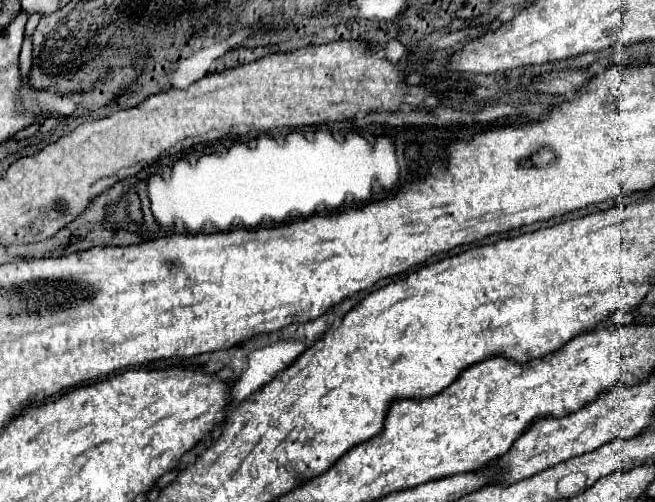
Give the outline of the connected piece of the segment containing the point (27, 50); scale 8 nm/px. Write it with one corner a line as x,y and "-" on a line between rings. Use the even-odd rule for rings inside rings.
30,40
24,42
22,46
22,52
20,52
20,78
28,78
28,72
30,72
30,66
32,66
32,48
30,48

